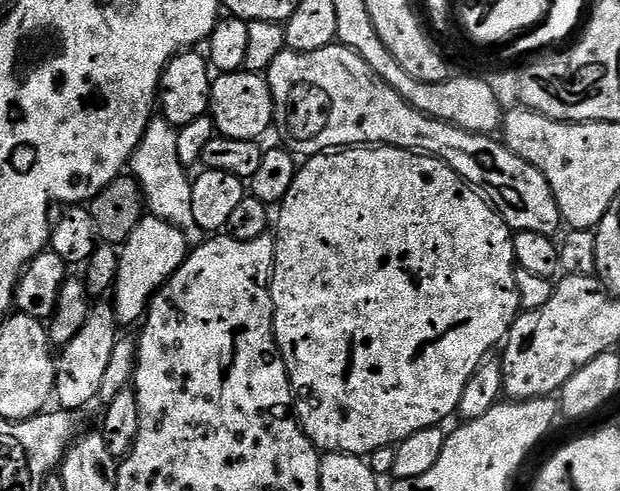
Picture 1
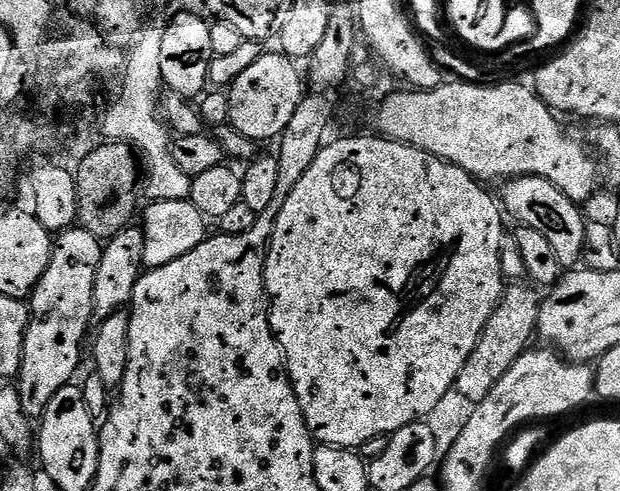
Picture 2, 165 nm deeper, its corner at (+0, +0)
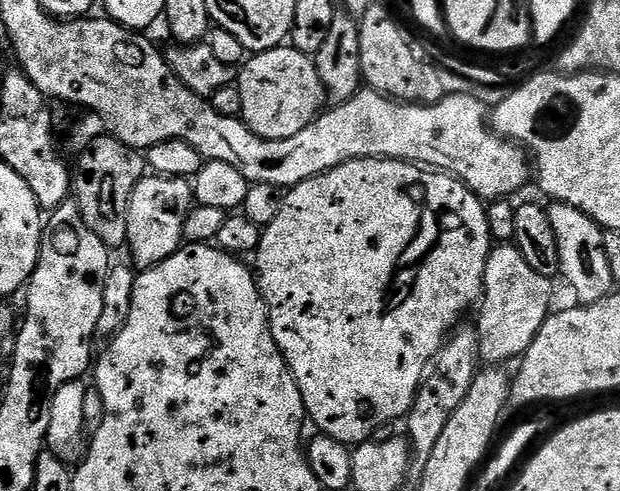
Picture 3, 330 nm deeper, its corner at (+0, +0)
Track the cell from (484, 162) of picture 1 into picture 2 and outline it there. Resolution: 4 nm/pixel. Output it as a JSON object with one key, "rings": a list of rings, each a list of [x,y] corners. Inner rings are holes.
{"rings":[[[517,176],[505,184],[508,185],[498,192],[503,211],[509,217],[512,215],[517,220],[517,225],[533,228],[538,230],[538,234],[543,234],[550,241],[550,246],[554,246],[561,269],[575,269],[581,263],[584,254],[586,216],[580,213],[581,205],[566,198],[566,194],[562,194],[562,190],[558,190],[558,186],[554,186],[546,178]]]}

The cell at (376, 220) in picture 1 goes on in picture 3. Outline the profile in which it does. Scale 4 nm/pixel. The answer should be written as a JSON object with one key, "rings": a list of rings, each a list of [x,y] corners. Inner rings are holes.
{"rings":[[[377,156],[347,160],[345,164],[334,166],[334,170],[324,172],[321,176],[311,176],[306,182],[284,192],[282,210],[278,210],[274,222],[263,225],[260,245],[254,253],[254,275],[259,283],[260,293],[264,295],[264,305],[268,307],[268,325],[272,337],[302,394],[307,419],[311,423],[313,420],[323,435],[355,446],[370,440],[371,432],[376,427],[396,422],[399,416],[400,419],[407,417],[416,392],[420,389],[420,380],[428,361],[434,359],[450,333],[461,323],[460,315],[472,303],[473,307],[481,299],[488,253],[493,247],[494,239],[488,225],[485,201],[455,176],[439,170],[429,170],[407,160],[383,160]]]}

